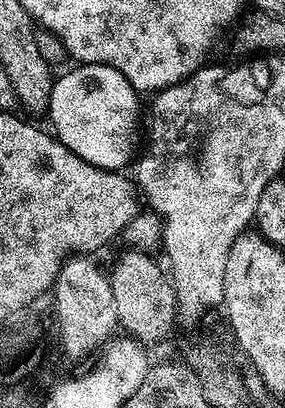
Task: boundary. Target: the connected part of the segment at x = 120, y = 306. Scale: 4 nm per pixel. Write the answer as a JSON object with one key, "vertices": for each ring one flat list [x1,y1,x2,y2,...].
{"vertices":[[128,249,126,253,109,270,117,307,118,329,140,344,159,342,177,323,179,301,175,295,175,285,171,283,168,271,162,265,159,267,151,259,150,253,132,249]]}

